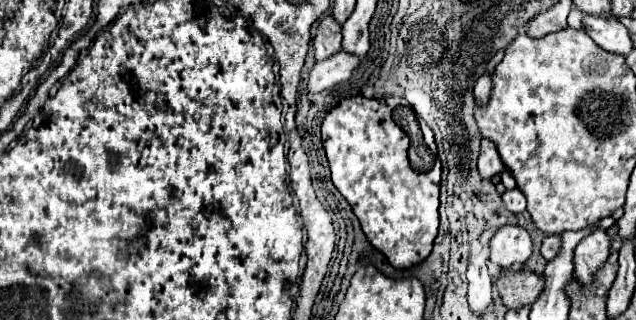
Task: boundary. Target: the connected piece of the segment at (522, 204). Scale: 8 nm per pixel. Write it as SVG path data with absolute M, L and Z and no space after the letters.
M518 188L506 190L506 192L502 194L502 200L504 200L506 208L508 208L510 212L514 212L514 214L520 214L522 210L526 210L526 196L524 196Z

